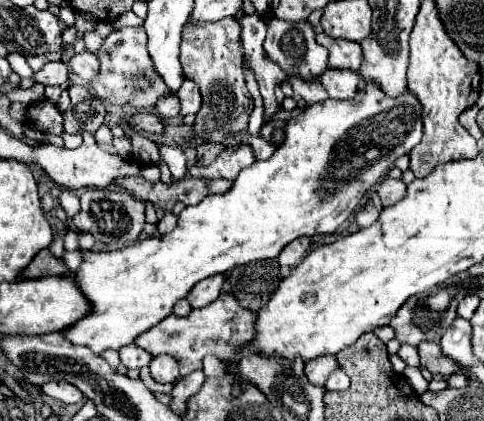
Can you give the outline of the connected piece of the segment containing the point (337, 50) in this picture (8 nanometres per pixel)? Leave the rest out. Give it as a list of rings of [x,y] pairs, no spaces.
[[[325,33],[317,35],[317,43],[321,43],[329,51],[329,67],[333,69],[361,69],[361,45],[353,41],[333,39]]]

